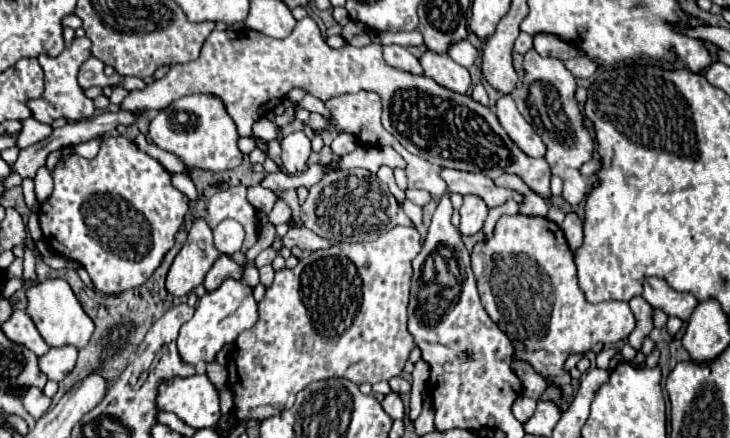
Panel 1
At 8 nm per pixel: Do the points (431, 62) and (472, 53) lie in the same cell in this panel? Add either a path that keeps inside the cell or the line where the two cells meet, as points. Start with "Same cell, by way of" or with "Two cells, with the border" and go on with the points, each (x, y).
Two cells, with the border (448, 53), (450, 55), (450, 58), (454, 60), (454, 62), (457, 62), (458, 64), (460, 64), (460, 66), (463, 66), (464, 68), (468, 69)

